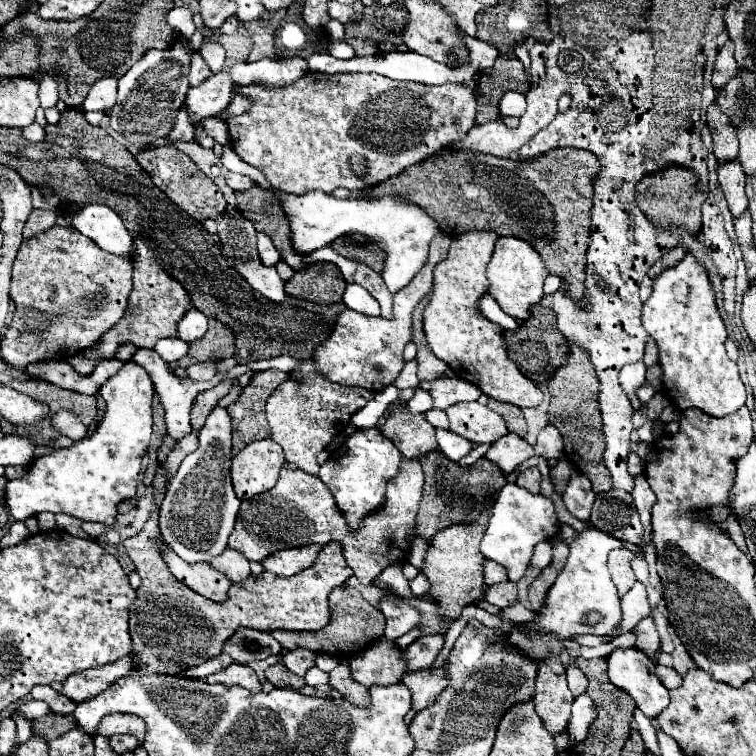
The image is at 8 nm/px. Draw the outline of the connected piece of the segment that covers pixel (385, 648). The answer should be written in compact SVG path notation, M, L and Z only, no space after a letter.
M378 641L358 657L352 657L352 677L366 687L394 685L406 671L406 659L402 659L402 655L404 649L400 649L396 641Z

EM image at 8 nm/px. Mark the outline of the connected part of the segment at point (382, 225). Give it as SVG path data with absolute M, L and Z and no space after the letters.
M278 191L282 207L286 217L290 219L292 227L292 243L298 253L310 253L312 249L320 249L328 243L332 243L340 235L360 233L368 237L370 241L382 241L384 253L386 253L386 267L382 271L384 283L390 293L396 293L398 289L406 287L412 277L422 269L422 265L428 259L428 247L430 241L436 237L438 223L422 211L416 203L410 203L404 197L348 197L348 199L336 199L334 195L312 191L306 195L292 195Z

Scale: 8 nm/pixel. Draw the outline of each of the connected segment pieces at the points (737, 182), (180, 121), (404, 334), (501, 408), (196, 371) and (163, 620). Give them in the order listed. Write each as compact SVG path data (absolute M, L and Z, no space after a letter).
M738 159L722 163L718 167L718 181L720 181L722 193L728 201L728 209L732 213L732 217L738 219L748 209L748 199L746 199L746 193L744 193L746 175L744 175Z
M182 107L176 115L176 123L174 123L174 129L172 133L168 135L168 143L174 143L178 139L182 141L192 141L194 139L194 123L190 123L190 117L186 115L184 111L186 107Z
M352 309L338 315L334 331L330 337L316 347L314 363L316 369L334 383L364 387L378 393L382 387L392 385L404 367L404 345L410 341L412 325L396 325L396 321L386 321L384 317L370 317Z
M488 401L488 405L506 419L508 431L512 431L520 437L526 435L526 421L524 421L524 415L522 415L520 407L514 407L512 403L498 403L498 401Z
M214 359L206 363L194 363L186 369L186 377L194 381L210 381L214 377Z
M192 431L176 443L166 463L162 465L162 475L154 479L156 505L152 509L150 521L146 527L124 541L124 549L132 563L136 565L138 575L142 577L142 587L136 591L138 597L130 613L130 635L132 635L132 653L136 655L138 669L146 675L150 673L168 673L176 675L184 669L190 669L198 663L204 663L208 657L220 655L226 639L234 635L238 627L252 627L258 631L318 631L330 621L328 595L334 587L344 585L352 575L352 569L346 565L342 555L342 545L330 541L318 553L318 559L306 571L300 571L292 577L276 577L272 573L262 573L256 581L250 577L244 585L232 585L230 595L222 603L214 603L192 589L184 587L166 567L160 557L160 531L158 531L158 507L164 497L166 479L174 477L184 457L198 447L198 435Z

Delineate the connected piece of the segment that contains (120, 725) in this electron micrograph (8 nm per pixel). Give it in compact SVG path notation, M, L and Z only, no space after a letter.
M110 713L106 715L106 719L102 719L102 723L98 723L96 735L104 735L104 737L112 737L116 733L130 733L134 737L140 739L140 743L144 741L144 721L138 719L136 715L126 715L126 713Z

